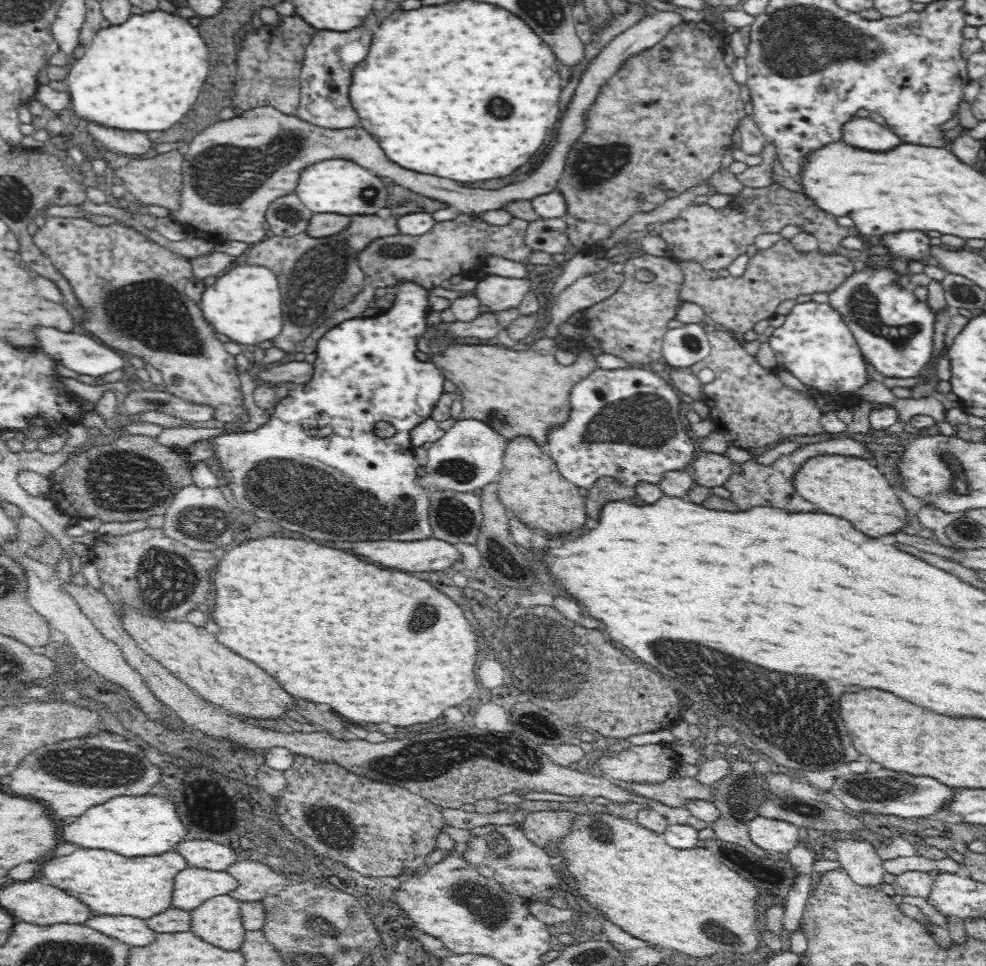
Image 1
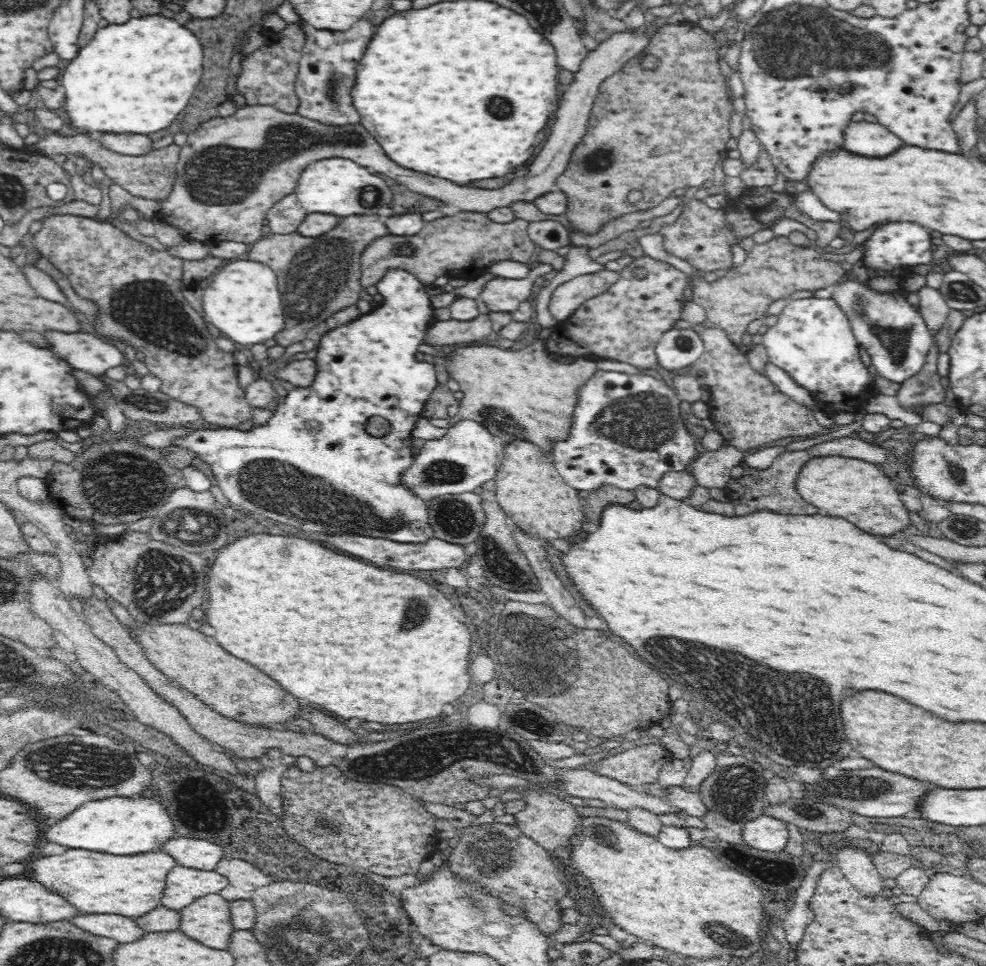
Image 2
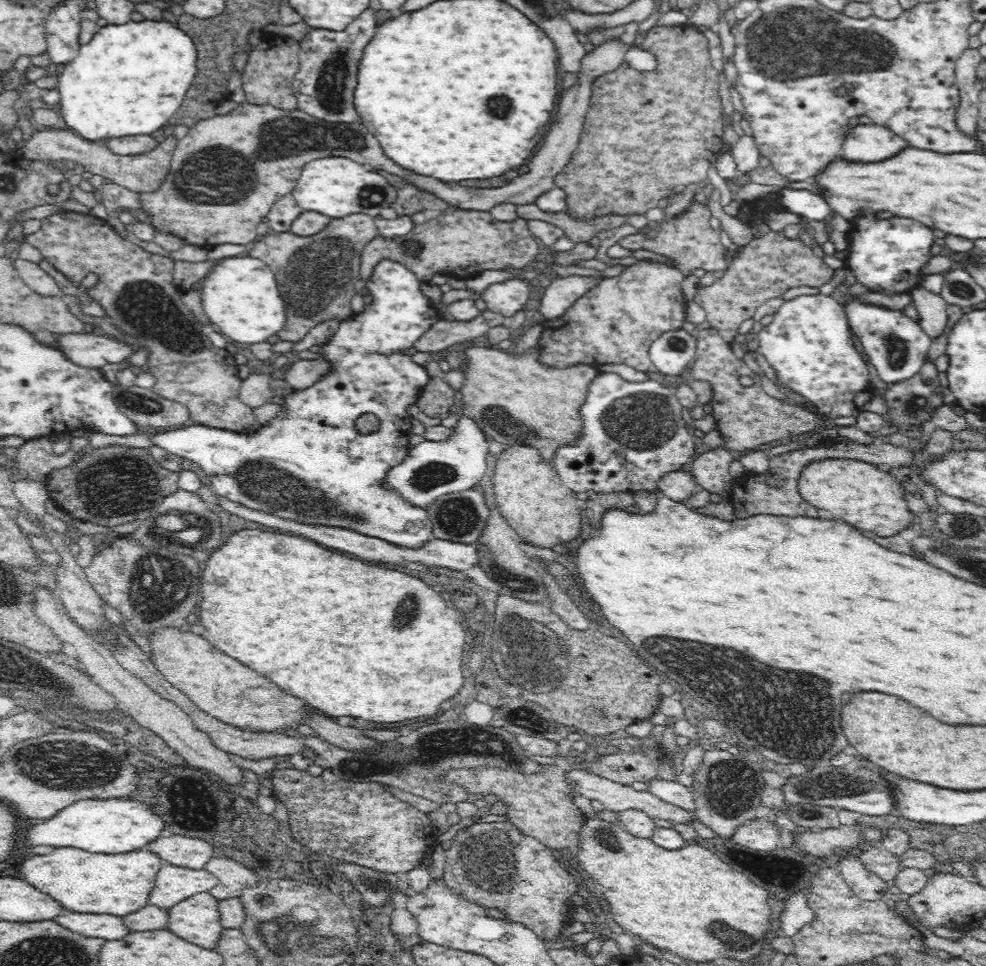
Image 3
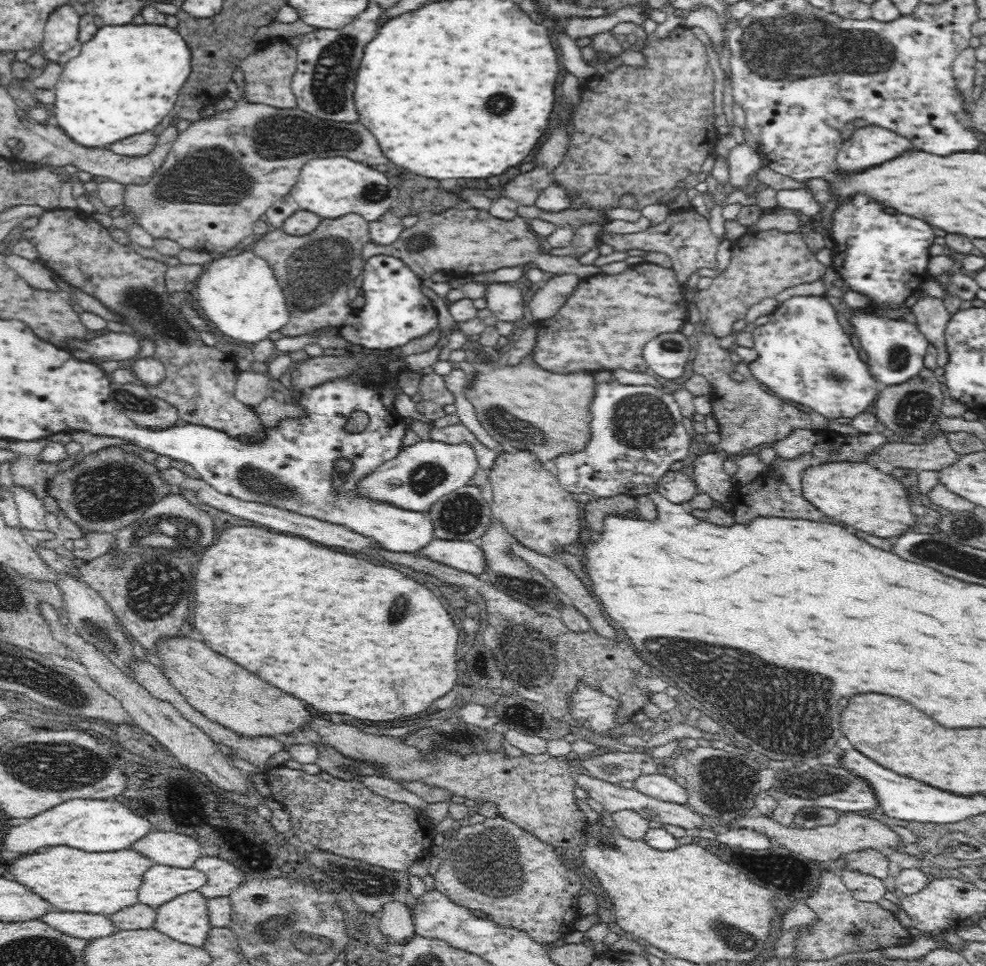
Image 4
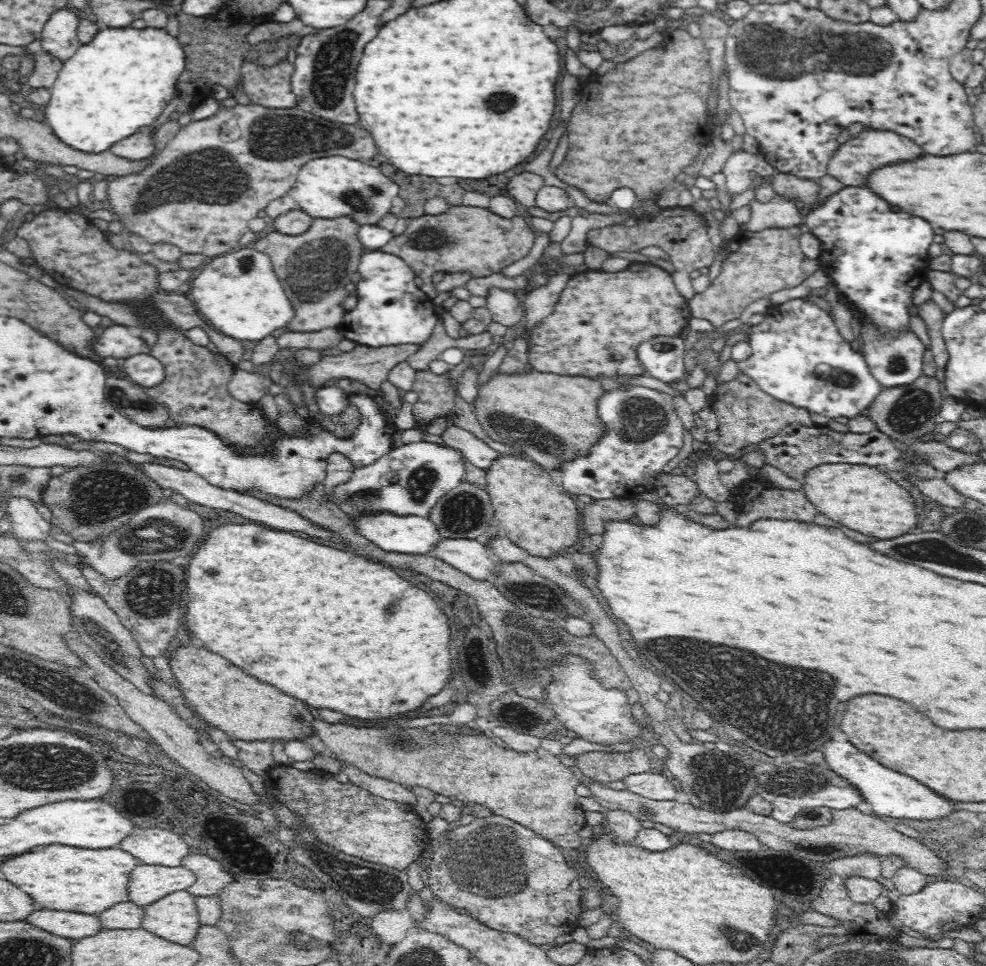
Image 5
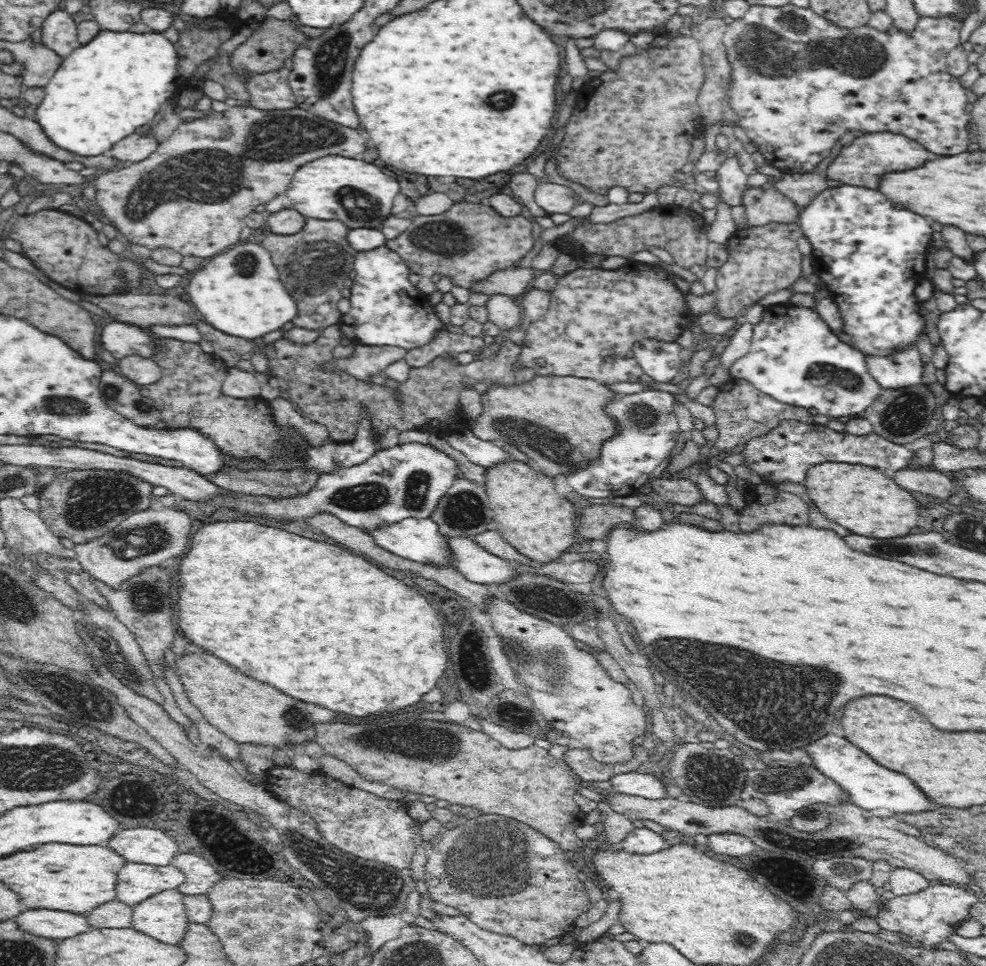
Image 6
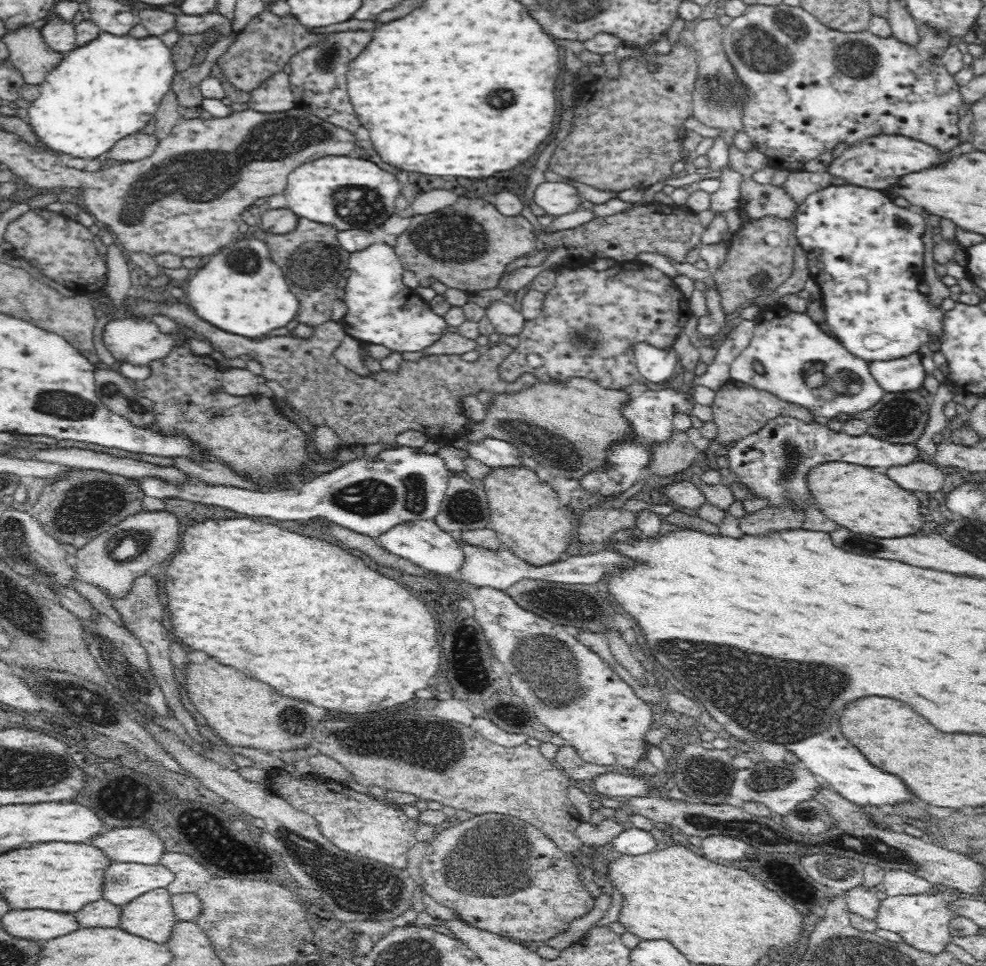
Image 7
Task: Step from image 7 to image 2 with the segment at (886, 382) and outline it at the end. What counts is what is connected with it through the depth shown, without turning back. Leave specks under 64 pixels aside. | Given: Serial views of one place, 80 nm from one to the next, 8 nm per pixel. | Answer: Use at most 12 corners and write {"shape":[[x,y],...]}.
{"shape":[[864,282],[831,297],[879,376],[922,370],[934,337],[905,298]]}

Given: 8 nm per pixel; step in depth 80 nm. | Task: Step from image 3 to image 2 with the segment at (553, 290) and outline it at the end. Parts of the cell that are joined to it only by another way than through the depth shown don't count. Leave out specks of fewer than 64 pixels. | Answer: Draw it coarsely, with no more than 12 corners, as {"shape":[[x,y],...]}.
{"shape":[[604,268],[560,282],[550,292],[550,314],[570,317],[580,302],[604,292],[619,272]]}

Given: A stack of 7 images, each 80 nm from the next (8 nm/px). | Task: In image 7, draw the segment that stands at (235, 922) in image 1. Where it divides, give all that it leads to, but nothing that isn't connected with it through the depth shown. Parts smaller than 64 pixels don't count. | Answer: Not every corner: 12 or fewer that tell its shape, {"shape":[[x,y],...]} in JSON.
{"shape":[[164,888],[118,907],[115,926],[162,943],[174,913]]}

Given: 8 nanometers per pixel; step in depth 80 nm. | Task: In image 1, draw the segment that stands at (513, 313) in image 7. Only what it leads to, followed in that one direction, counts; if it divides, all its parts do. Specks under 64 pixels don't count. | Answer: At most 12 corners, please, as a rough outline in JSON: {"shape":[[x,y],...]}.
{"shape":[[488,275],[476,296],[495,314],[512,310],[531,292],[528,278]]}

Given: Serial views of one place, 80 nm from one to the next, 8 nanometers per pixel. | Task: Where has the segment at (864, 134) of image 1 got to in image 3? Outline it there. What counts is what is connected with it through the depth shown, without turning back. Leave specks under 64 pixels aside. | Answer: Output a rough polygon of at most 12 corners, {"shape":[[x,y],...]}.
{"shape":[[874,124],[846,131],[839,160],[882,162],[909,142]]}

